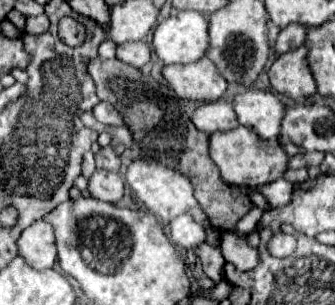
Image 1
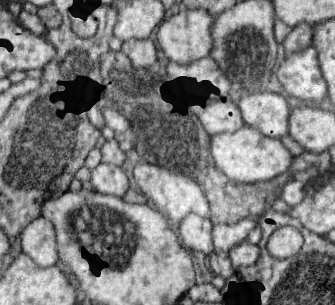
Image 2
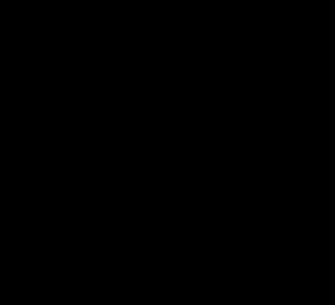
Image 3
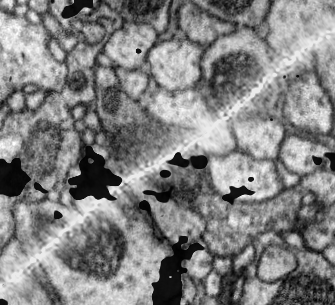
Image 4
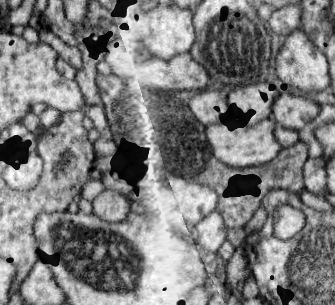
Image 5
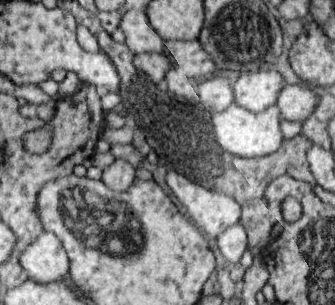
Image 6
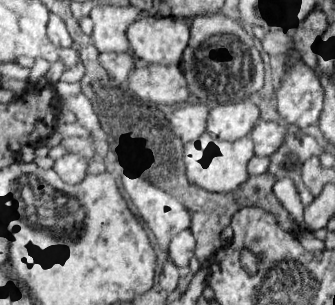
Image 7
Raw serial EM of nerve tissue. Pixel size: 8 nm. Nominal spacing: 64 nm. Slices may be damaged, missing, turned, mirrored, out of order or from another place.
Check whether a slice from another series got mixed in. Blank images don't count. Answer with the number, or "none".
none

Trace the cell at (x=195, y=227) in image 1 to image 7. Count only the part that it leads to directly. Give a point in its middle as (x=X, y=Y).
(x=183, y=248)

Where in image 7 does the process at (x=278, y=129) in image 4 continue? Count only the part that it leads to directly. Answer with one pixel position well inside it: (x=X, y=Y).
(x=230, y=122)

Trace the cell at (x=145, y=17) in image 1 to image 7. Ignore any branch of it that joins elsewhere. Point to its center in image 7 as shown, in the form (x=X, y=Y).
(x=109, y=36)

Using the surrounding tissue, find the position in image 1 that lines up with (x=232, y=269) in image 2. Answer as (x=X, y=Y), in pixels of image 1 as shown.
(x=227, y=272)

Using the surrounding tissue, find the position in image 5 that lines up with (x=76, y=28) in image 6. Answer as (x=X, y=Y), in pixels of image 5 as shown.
(x=58, y=60)

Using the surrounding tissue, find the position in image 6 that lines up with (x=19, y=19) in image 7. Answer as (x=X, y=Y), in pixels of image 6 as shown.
(x=49, y=33)

